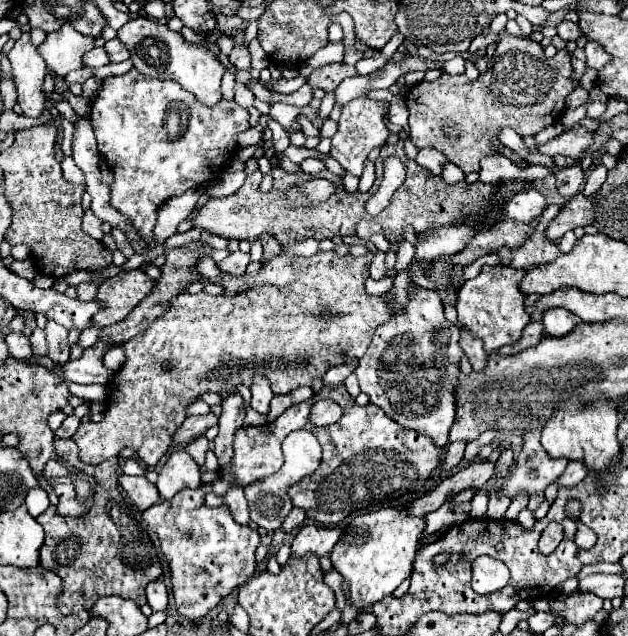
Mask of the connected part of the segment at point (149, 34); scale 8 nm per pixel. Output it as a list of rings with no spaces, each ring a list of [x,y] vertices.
[[[135,18],[127,22],[119,30],[117,38],[131,50],[133,66],[141,74],[161,80],[175,80],[185,90],[195,94],[195,98],[205,106],[213,106],[221,100],[219,86],[225,66],[203,44],[189,44],[181,34],[171,32],[165,24],[153,22],[149,18]]]

